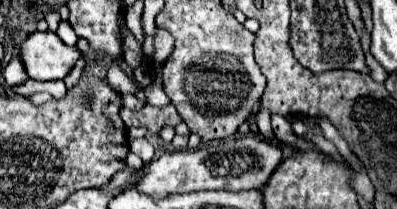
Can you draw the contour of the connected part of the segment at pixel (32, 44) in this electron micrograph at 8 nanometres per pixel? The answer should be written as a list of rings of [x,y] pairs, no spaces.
[[[33,31],[19,47],[25,73],[35,81],[63,79],[81,57],[77,47],[65,45],[51,31]]]

